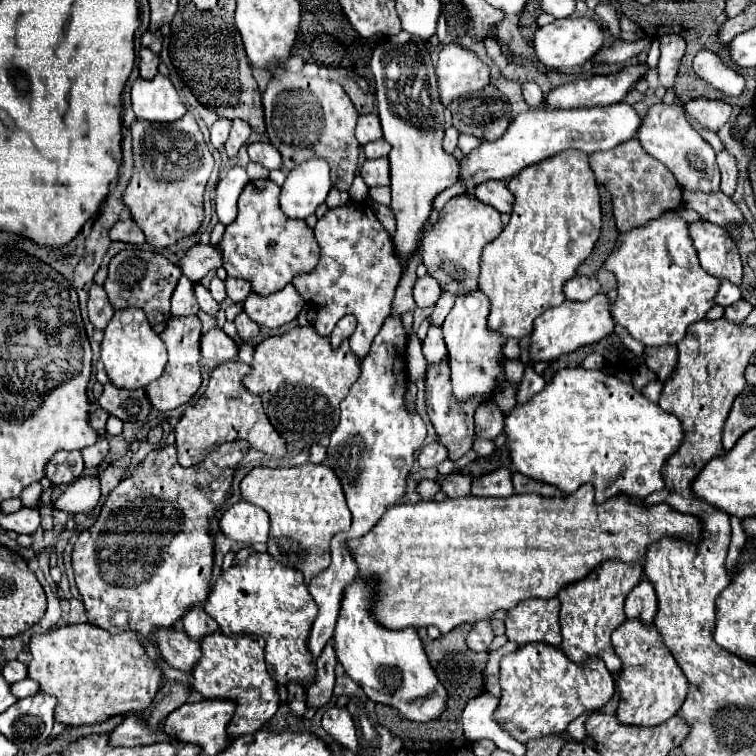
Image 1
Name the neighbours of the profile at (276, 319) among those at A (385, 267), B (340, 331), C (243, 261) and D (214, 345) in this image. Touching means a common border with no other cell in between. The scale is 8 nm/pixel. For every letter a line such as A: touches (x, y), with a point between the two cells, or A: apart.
A: touches (298, 292)
B: apart
C: touches (271, 293)
D: apart

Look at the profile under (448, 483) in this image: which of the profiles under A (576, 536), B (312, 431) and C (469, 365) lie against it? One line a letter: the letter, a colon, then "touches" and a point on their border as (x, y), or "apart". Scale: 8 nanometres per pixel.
A: touches (458, 496)
B: apart
C: apart

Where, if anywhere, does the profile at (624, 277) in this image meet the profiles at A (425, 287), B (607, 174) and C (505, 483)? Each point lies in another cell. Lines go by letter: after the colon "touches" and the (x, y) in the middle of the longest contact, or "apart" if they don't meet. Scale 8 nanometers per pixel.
A: apart
B: touches (648, 221)
C: apart

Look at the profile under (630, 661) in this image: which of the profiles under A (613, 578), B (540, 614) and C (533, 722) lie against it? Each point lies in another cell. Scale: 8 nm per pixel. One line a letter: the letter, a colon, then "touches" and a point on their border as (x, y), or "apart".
A: touches (614, 649)
B: apart
C: touches (615, 682)

